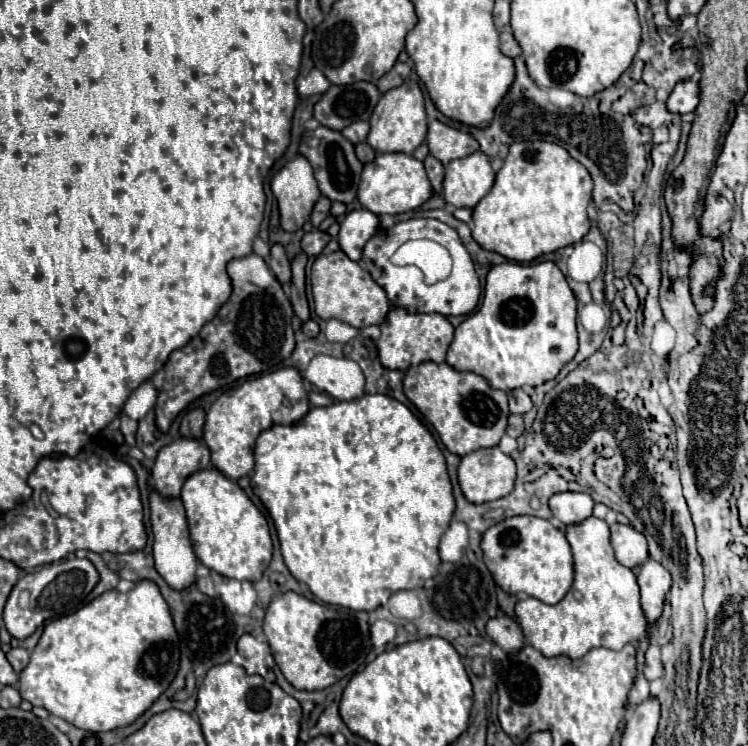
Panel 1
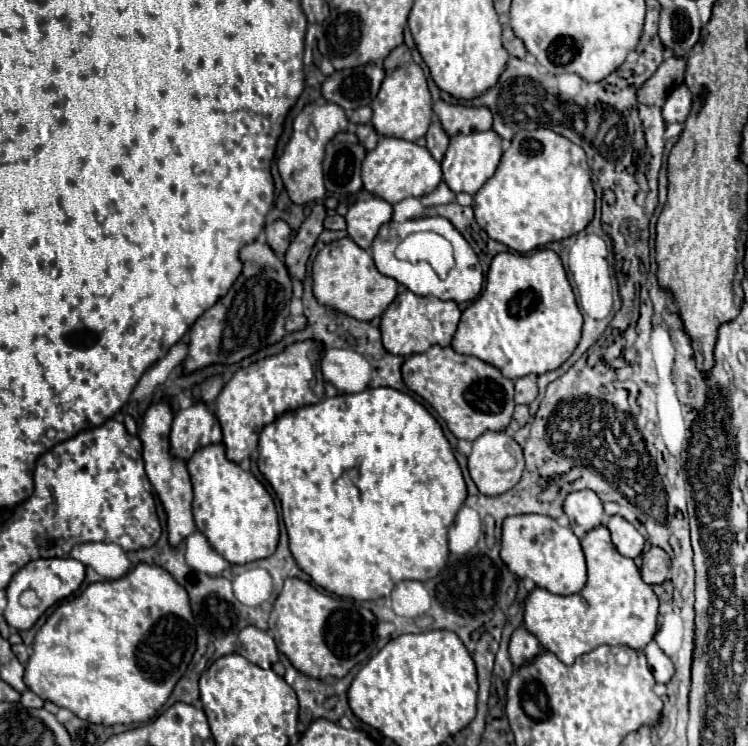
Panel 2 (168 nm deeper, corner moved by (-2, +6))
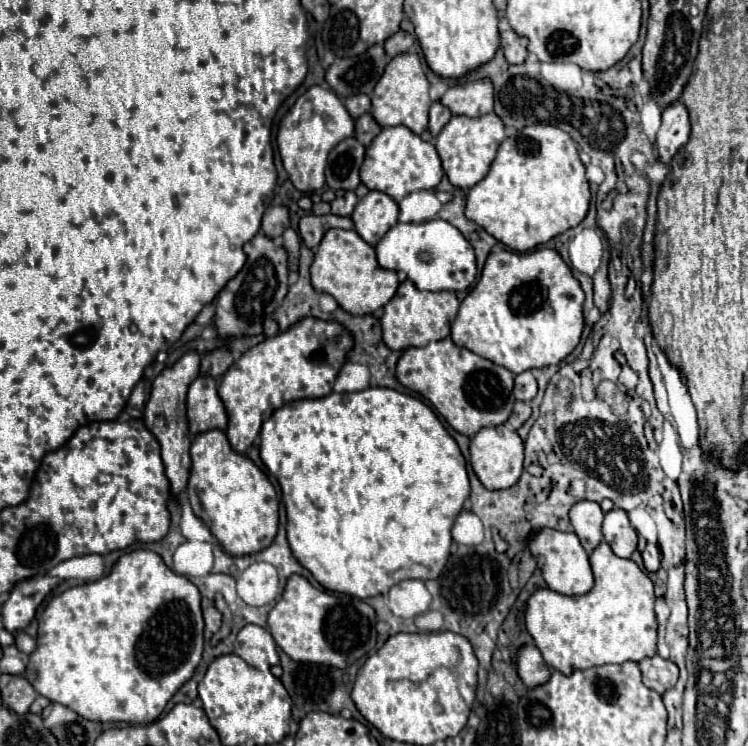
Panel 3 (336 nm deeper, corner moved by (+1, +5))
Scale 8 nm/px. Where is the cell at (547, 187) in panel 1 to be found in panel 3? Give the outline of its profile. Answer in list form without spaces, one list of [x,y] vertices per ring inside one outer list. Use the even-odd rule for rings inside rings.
[[[531,125],[499,145],[487,177],[467,193],[465,215],[509,249],[523,253],[577,227],[587,217],[589,199],[575,141],[553,125]]]

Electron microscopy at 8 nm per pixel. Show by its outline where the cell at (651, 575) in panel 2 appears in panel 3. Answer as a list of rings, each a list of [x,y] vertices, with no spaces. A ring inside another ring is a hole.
[[[647,543],[647,547],[645,547],[645,551],[641,553],[641,557],[643,557],[643,565],[645,565],[647,571],[651,571],[651,573],[659,571],[661,559],[659,559],[659,549],[657,549],[657,545]]]

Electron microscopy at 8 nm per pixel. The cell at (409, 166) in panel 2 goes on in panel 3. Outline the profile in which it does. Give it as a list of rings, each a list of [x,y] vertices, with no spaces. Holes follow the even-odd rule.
[[[401,125],[385,127],[367,147],[365,161],[361,165],[361,183],[371,191],[387,193],[397,203],[413,191],[435,189],[441,177],[443,177],[443,167],[435,145],[423,141],[419,135]]]

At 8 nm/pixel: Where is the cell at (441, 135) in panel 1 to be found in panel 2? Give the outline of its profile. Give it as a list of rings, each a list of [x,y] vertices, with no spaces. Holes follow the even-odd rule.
[[[438,100],[434,104],[434,112],[448,136],[454,136],[458,132],[468,134],[488,130],[492,126],[492,112],[486,106],[464,106]]]

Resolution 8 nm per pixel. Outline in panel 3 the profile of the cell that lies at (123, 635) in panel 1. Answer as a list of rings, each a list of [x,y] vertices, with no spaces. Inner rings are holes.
[[[131,551],[119,557],[113,571],[93,583],[55,595],[39,617],[37,649],[31,653],[25,677],[35,691],[53,703],[73,709],[97,723],[153,723],[177,689],[191,679],[203,653],[203,617],[197,587],[167,569],[153,551]]]

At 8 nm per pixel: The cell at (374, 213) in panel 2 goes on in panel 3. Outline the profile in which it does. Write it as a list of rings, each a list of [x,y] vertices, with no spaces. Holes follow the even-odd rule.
[[[369,191],[355,205],[351,219],[359,237],[365,243],[375,245],[389,231],[389,227],[397,223],[397,215],[397,203],[389,195],[381,191]]]

